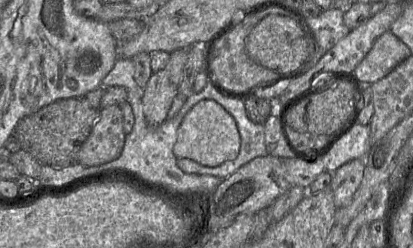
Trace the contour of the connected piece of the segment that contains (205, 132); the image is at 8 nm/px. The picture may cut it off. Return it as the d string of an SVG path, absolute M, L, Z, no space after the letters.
M201 100L185 115L178 128L173 152L201 165L215 167L234 160L240 151L241 137L234 117L215 100Z

